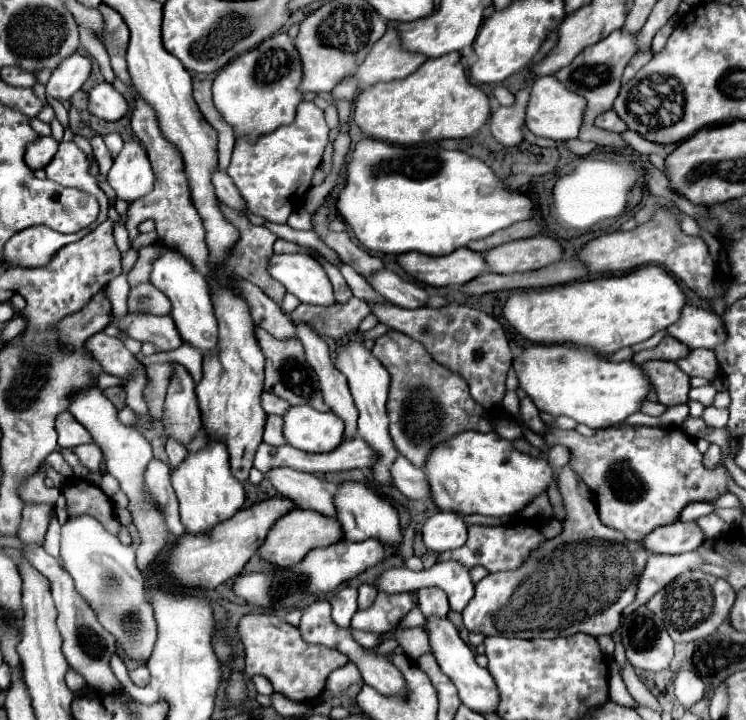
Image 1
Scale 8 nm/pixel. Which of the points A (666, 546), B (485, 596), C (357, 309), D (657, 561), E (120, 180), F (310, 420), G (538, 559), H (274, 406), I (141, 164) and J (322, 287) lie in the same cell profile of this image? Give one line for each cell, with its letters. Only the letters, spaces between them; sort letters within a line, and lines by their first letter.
A
B G
C
D
E I
F
H
J

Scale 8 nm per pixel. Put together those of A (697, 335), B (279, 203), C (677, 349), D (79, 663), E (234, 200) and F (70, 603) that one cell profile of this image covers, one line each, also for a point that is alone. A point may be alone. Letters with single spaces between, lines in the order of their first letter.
A
B
C
D F
E

